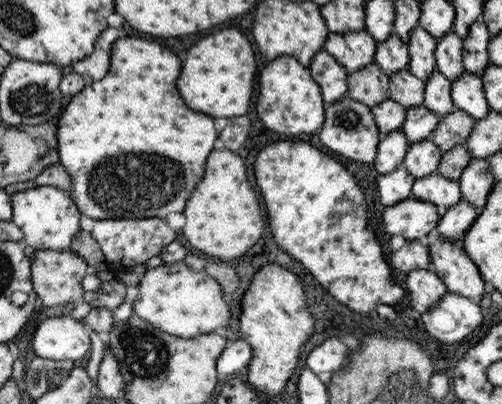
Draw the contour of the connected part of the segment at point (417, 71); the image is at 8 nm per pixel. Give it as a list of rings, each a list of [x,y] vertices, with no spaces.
[[[416,26],[410,32],[407,43],[409,66],[407,70],[415,78],[425,82],[435,70],[435,49],[437,42],[428,31]]]

